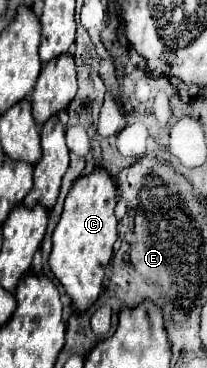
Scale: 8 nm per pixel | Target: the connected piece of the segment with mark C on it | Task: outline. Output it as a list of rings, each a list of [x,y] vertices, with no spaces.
[[[95,167],[89,175],[81,175],[73,181],[61,219],[53,231],[53,251],[49,265],[77,311],[85,311],[99,297],[105,269],[117,241],[117,217],[113,213],[115,203],[117,187],[113,177],[107,169]]]

